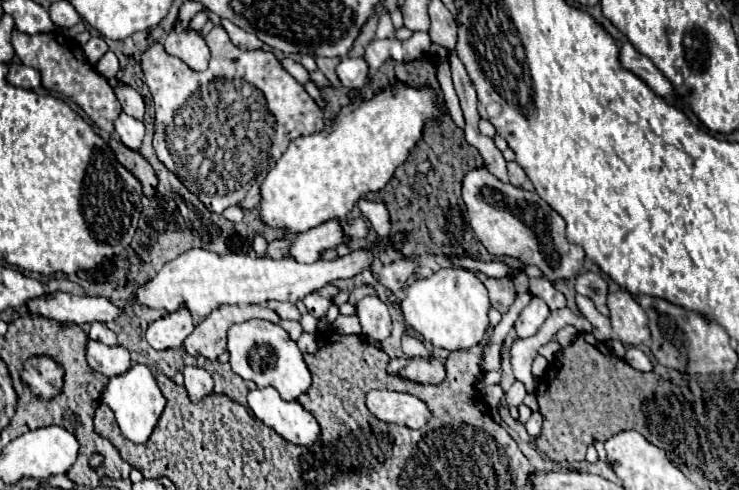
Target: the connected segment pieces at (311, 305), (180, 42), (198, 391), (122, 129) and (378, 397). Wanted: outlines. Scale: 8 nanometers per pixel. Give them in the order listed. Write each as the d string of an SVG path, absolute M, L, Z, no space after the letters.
M317 292L306 295L302 301L310 314L316 318L323 316L330 306L330 301L320 296Z
M173 27L163 45L165 45L167 53L183 59L191 69L195 69L195 71L207 69L211 53L205 43L205 37L199 31L189 29L189 27L185 27L183 31L177 31Z
M187 365L183 369L183 375L185 375L187 393L189 393L189 397L191 397L193 403L197 403L205 395L213 393L213 377L209 375L207 369L197 367L197 365Z
M121 113L115 119L115 135L129 149L139 149L139 145L143 141L143 135L145 135L145 125L143 125L143 121L139 121L139 119L135 119L127 113Z
M369 391L367 393L369 411L387 423L407 425L411 429L421 429L431 419L429 407L411 393L399 391Z

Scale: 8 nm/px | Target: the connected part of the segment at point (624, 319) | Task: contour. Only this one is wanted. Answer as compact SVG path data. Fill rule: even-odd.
M615 291L607 297L607 307L609 307L609 317L611 317L611 325L613 331L617 333L617 337L621 339L623 345L641 345L647 343L651 339L651 331L649 331L649 319L647 313L641 309L641 305L637 305L637 301L633 299L631 293L627 291Z

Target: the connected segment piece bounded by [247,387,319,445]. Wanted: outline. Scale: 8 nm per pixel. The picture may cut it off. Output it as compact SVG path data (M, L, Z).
M255 387L247 393L247 403L257 419L295 445L311 445L319 435L315 417L299 403L285 401L273 387Z

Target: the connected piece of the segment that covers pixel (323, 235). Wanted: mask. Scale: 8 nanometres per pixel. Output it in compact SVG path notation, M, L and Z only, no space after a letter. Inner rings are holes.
M325 221L309 231L297 233L289 245L289 255L295 261L317 261L325 249L335 249L339 243L347 243L339 221Z

